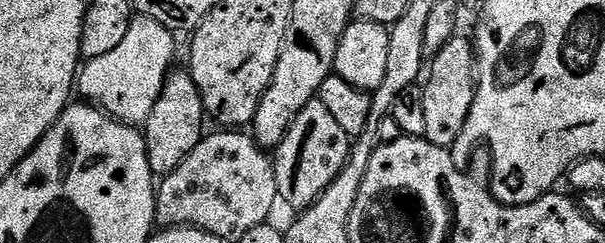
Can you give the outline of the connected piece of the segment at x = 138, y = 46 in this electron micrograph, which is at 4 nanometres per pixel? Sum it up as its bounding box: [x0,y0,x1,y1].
[78,16,177,127]

